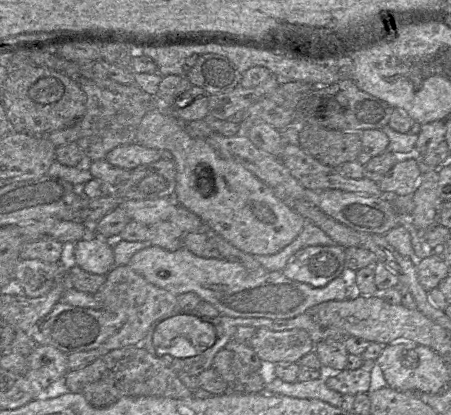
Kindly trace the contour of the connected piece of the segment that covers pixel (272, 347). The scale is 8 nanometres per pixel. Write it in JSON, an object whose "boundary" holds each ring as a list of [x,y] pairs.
{"boundary":[[[258,328],[249,346],[263,363],[270,367],[279,362],[298,363],[304,355],[314,350],[315,343],[304,329],[272,331]]]}

